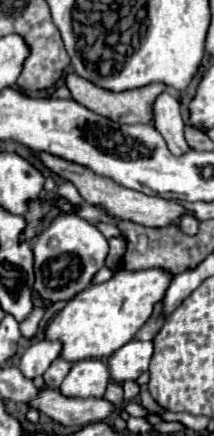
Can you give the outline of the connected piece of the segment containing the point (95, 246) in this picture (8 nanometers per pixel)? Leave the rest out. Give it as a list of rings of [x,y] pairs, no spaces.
[[[58,218],[46,234],[40,234],[32,244],[34,252],[34,290],[42,300],[68,302],[82,290],[86,290],[94,274],[104,266],[108,256],[108,240],[102,232],[88,224],[84,218]]]

